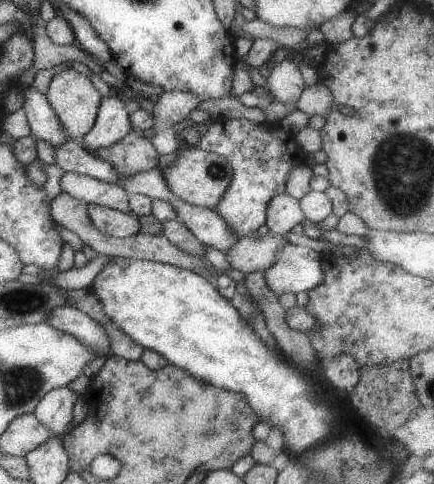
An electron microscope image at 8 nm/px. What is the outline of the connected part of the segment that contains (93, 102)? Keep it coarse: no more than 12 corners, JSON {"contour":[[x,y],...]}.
{"contour":[[86,75],[52,76],[45,97],[67,140],[92,128],[102,96]]}

